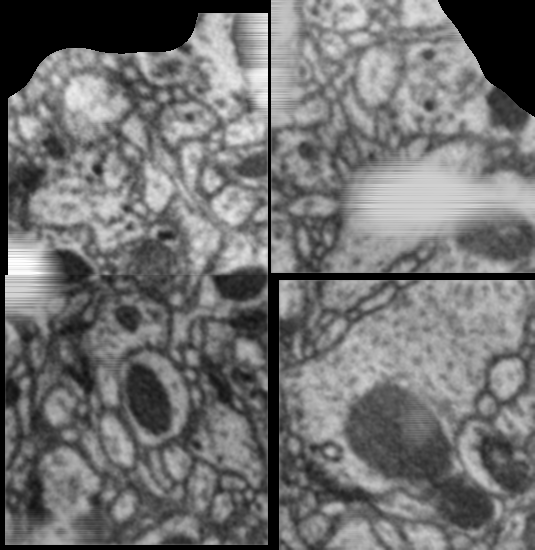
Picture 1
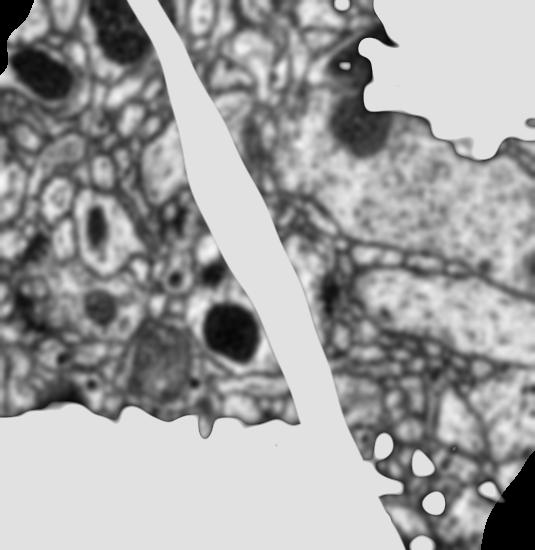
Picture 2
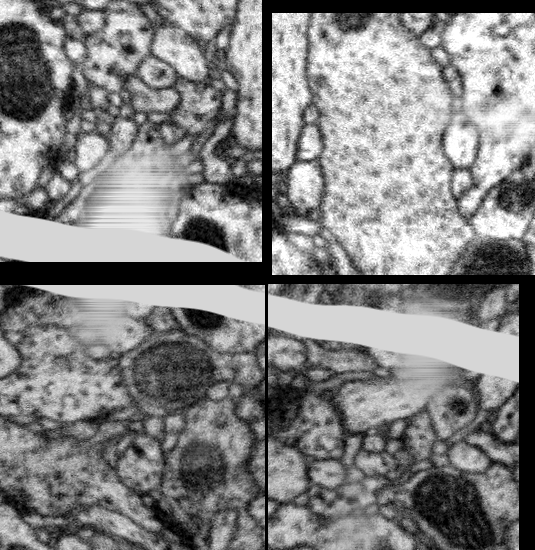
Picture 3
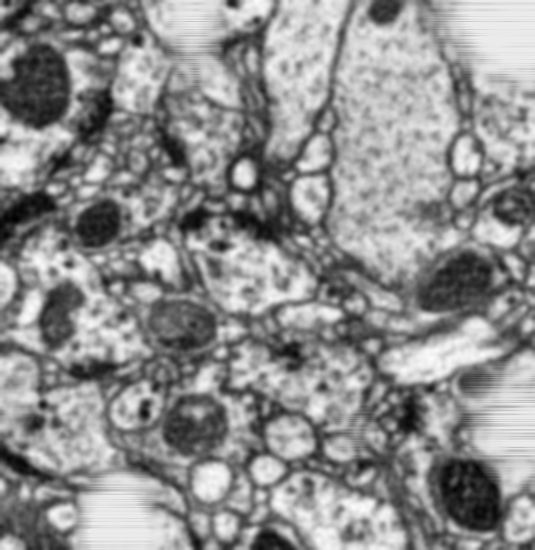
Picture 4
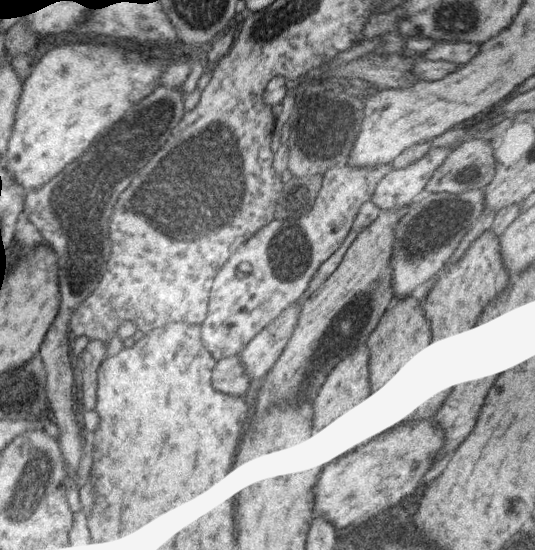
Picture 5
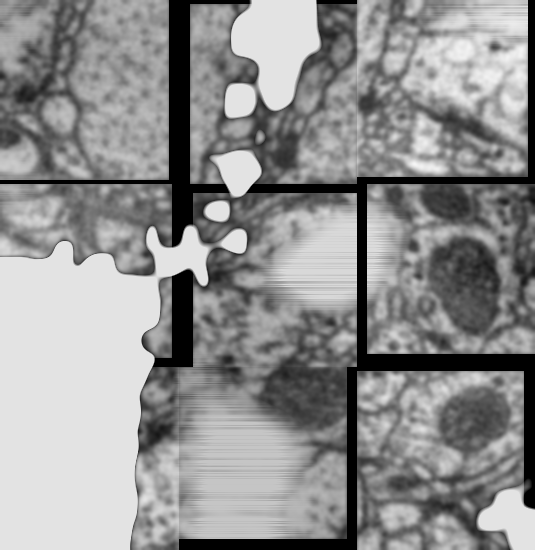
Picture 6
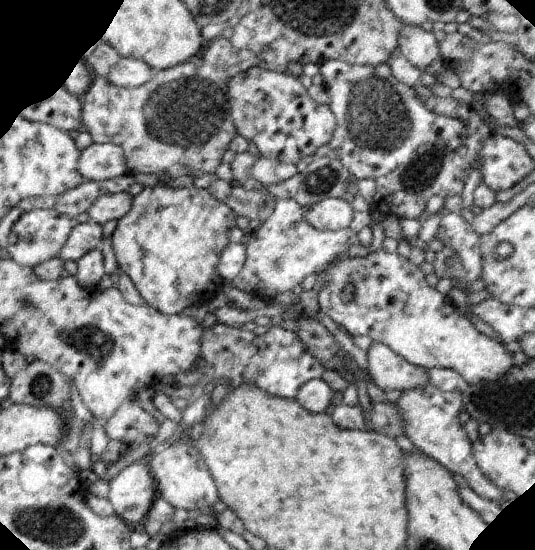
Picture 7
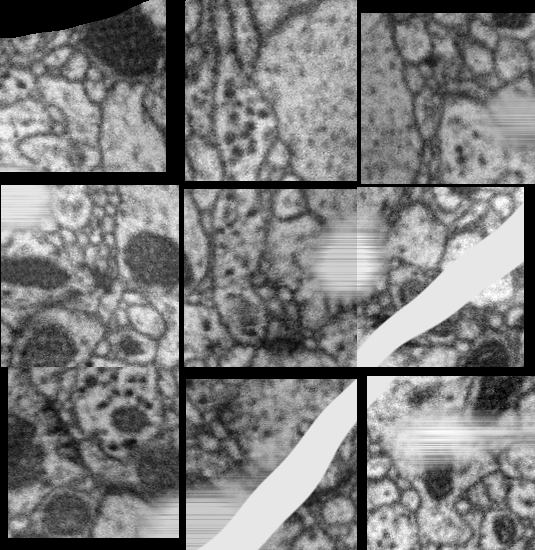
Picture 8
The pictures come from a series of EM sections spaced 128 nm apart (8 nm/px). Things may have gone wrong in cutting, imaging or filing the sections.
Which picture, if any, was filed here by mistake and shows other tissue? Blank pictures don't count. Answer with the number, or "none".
5

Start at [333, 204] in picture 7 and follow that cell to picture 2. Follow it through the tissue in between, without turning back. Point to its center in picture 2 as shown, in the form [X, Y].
[242, 409]

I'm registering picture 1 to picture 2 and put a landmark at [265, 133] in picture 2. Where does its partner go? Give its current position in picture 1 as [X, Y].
[303, 442]

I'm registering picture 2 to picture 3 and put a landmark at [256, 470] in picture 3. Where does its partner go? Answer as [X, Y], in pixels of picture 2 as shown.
[98, 247]

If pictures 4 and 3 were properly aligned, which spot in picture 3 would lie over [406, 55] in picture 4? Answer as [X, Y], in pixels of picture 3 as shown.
[382, 48]

